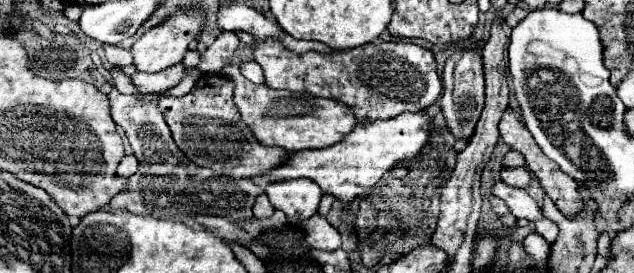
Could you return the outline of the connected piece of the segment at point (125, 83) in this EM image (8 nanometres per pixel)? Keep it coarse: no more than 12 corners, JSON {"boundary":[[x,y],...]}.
{"boundary":[[112,70],[114,86],[124,94],[136,94],[132,82],[120,70]]}

